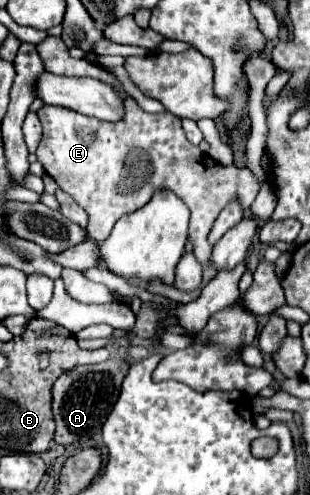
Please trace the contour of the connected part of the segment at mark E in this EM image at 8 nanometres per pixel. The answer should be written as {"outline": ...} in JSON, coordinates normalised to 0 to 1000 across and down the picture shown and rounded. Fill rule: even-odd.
{"outline":[[[152,75],[119,91],[145,135],[177,152],[216,156],[313,156],[371,172],[403,200],[403,236],[384,248],[313,244],[300,236],[274,236],[261,228],[235,228],[229,220],[184,212],[142,212],[119,224],[139,259],[139,279],[116,301],[119,325],[139,333],[145,349],[165,354],[197,382],[210,382],[287,434],[287,479],[332,491],[365,455],[410,430],[455,422],[506,382],[552,382],[571,398],[597,406],[616,422],[610,451],[610,483],[629,495],[629,519],[655,535],[655,572],[623,588],[577,588],[561,576],[535,576],[513,564],[465,574],[468,582],[500,594],[526,596],[558,608],[610,612],[642,600],[648,584],[694,560],[700,543],[681,535],[681,503],[668,475],[681,467],[687,446],[706,426],[752,402],[771,398],[790,422],[810,418],[829,398],[842,370],[803,341],[771,341],[758,333],[719,337],[681,317],[668,321],[642,297],[603,285],[597,265],[584,257],[584,240],[552,228],[468,228],[410,188],[384,176],[371,156],[326,135],[287,127],[281,119],[223,115],[216,91],[197,75]],[[397,349],[410,349],[410,370],[397,366]]]}

